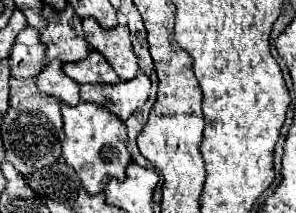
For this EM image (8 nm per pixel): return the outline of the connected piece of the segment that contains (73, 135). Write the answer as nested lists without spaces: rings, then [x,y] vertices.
[[[84,103],[78,105],[62,105],[64,117],[64,143],[62,143],[62,157],[64,161],[76,171],[82,181],[82,187],[88,195],[96,195],[104,189],[110,179],[124,179],[124,169],[130,165],[130,151],[126,147],[126,125],[112,115],[108,109]]]

